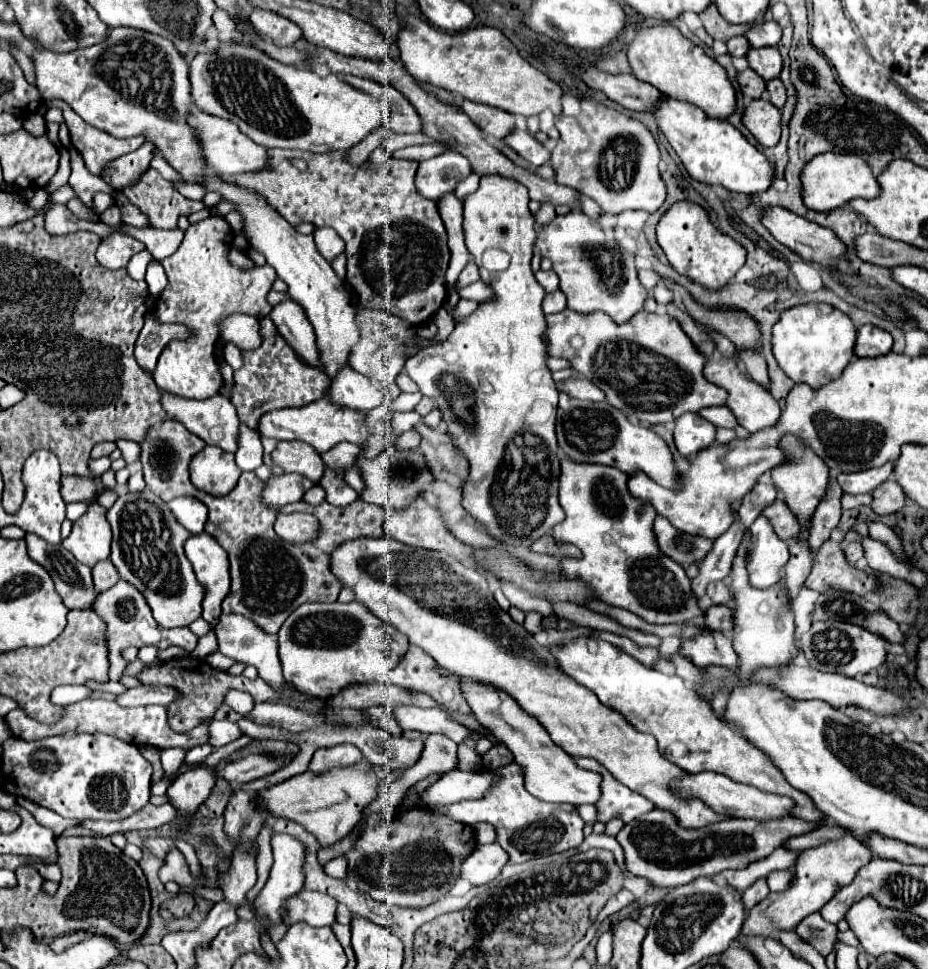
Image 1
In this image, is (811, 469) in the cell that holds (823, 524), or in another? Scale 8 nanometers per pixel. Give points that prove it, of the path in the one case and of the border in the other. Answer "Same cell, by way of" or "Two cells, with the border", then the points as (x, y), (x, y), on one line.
Two cells, with the border (805, 528), (808, 526), (809, 518), (814, 514), (816, 507), (821, 503), (821, 500), (825, 495), (827, 484), (829, 481), (829, 476), (831, 474)

